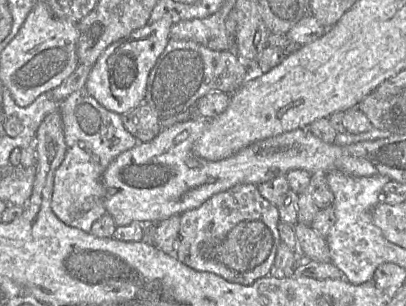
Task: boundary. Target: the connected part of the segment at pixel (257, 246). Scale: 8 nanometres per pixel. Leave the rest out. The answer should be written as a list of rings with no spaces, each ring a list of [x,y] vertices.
[[[238,184],[180,215],[174,256],[194,270],[217,274],[229,282],[251,285],[273,273],[281,242],[279,222],[277,206],[263,198],[255,184]]]

